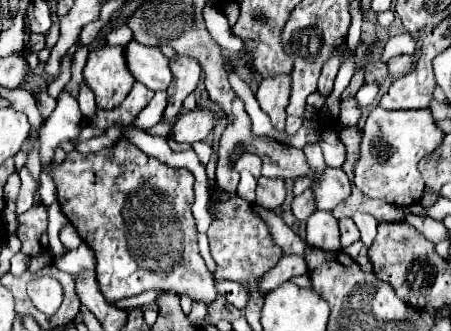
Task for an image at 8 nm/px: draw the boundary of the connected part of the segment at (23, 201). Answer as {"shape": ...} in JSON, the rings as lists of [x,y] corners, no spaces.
{"shape":[[[23,167],[19,175],[21,175],[21,191],[17,197],[17,215],[21,215],[23,211],[27,211],[33,205],[35,193],[37,193],[37,181],[31,177],[29,169]]]}

